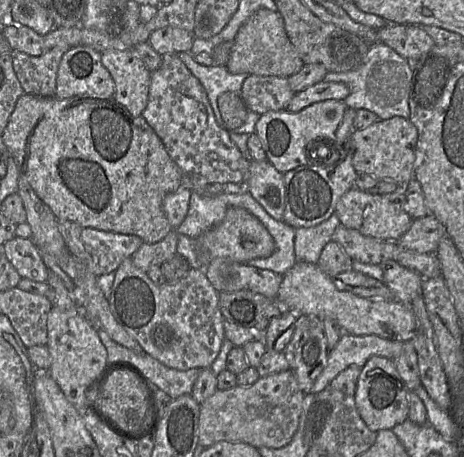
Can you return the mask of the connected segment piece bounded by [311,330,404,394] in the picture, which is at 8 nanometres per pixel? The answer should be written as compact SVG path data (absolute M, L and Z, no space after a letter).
M342 330L342 335L328 352L327 364L316 378L311 392L323 391L330 382L350 365L363 367L372 356L396 358L403 349L403 340L390 340L377 335L356 336Z

